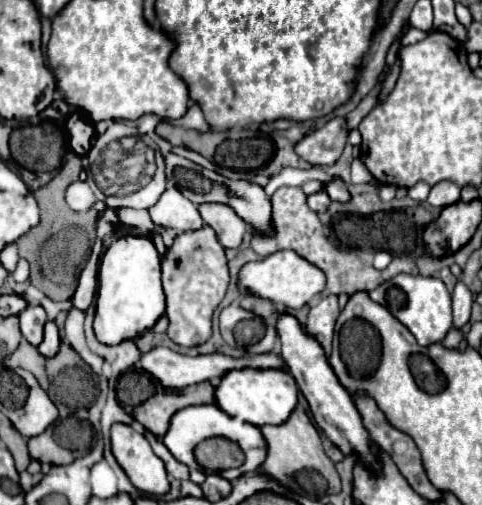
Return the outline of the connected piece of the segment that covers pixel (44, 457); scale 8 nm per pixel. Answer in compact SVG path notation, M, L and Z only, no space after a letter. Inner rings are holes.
M53 430L43 432L41 436L29 438L29 454L31 458L47 464L71 464L75 454L53 440Z

